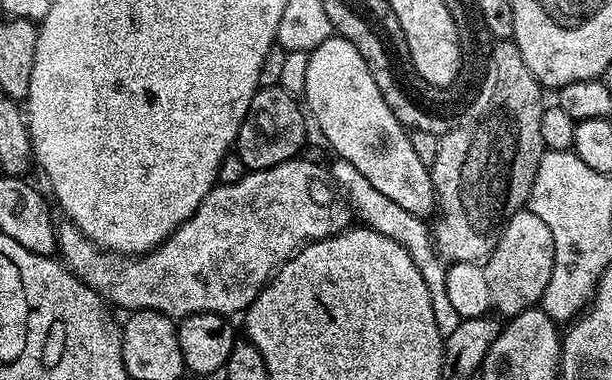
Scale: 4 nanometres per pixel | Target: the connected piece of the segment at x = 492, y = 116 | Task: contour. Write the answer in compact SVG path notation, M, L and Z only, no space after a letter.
M502 39L486 61L486 74L474 101L465 109L458 123L437 140L438 145L429 170L437 197L437 212L442 212L442 222L432 229L438 252L450 263L479 262L489 258L497 245L499 232L513 213L521 210L530 200L532 183L540 167L544 146L540 139L540 115L543 86L528 71L524 55L520 55L513 40Z

